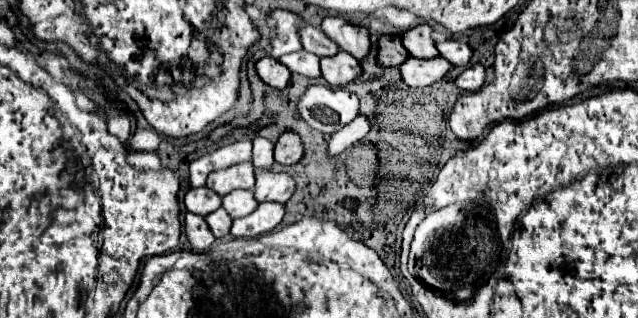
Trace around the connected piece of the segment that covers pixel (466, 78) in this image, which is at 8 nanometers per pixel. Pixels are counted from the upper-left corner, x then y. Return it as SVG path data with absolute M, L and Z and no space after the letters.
M473 64L469 66L467 70L463 70L455 80L453 84L459 88L459 90L479 90L483 86L483 80L485 80L485 68L481 64Z

